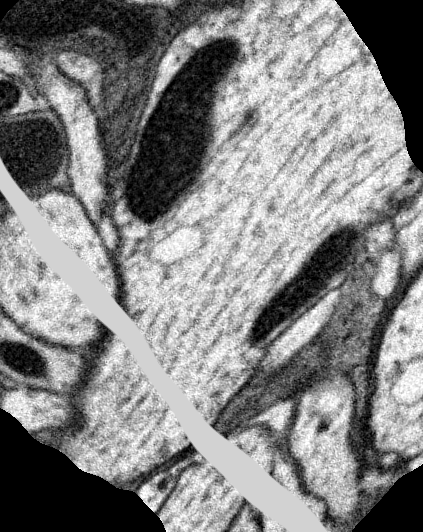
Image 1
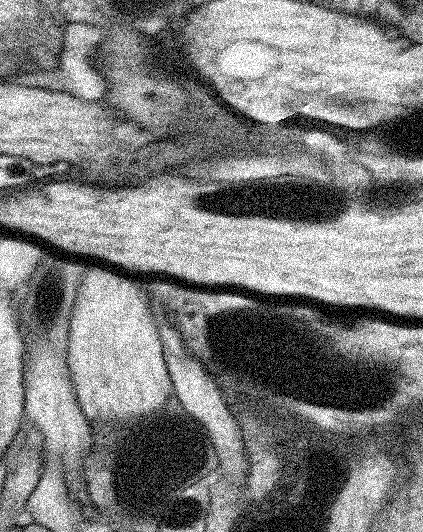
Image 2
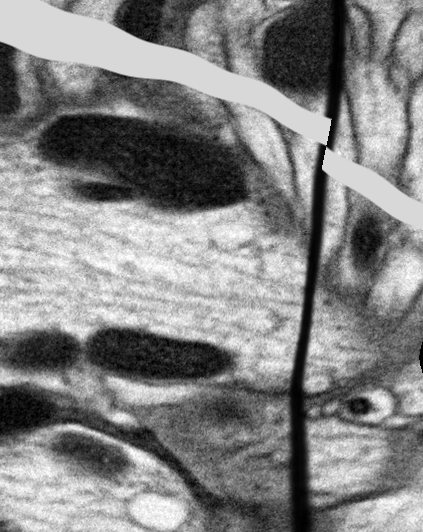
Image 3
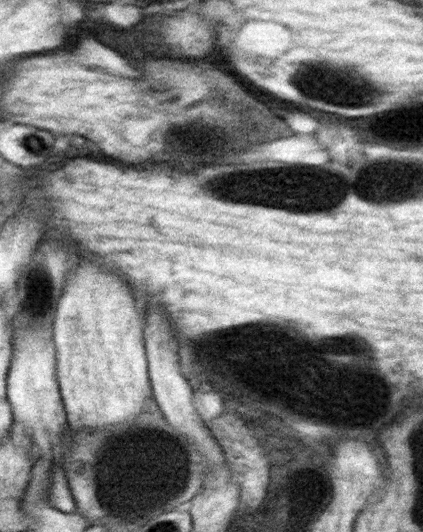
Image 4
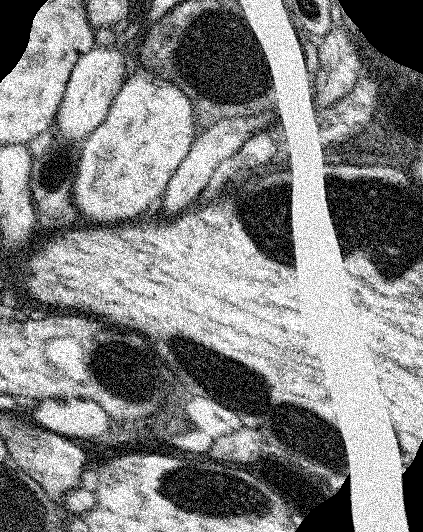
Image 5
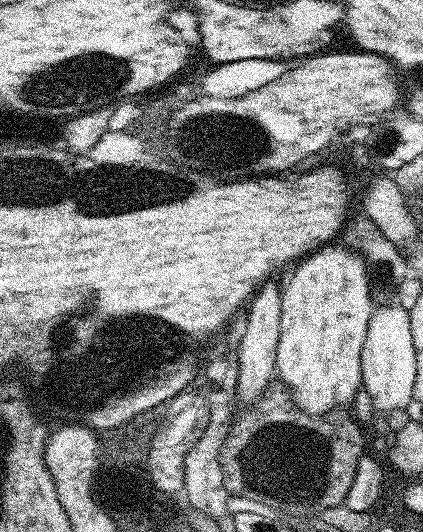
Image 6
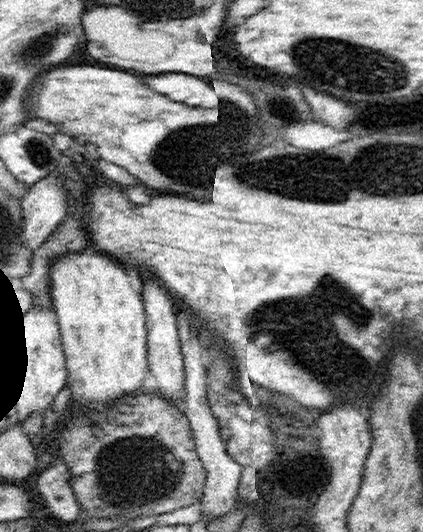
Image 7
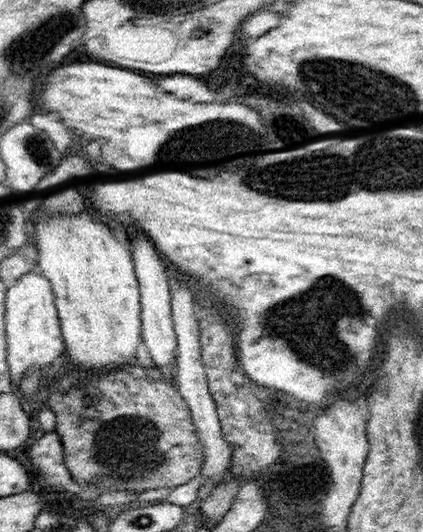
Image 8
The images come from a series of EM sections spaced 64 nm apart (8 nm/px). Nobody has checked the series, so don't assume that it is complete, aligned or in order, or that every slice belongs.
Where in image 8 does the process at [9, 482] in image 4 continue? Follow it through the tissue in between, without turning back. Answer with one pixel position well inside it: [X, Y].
[5, 426]

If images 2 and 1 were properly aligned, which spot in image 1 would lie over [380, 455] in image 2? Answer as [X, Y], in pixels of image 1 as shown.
[188, 2]

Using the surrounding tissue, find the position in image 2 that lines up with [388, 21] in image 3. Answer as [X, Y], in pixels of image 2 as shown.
[48, 487]

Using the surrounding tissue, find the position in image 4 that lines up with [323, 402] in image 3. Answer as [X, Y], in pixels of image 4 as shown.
[69, 149]

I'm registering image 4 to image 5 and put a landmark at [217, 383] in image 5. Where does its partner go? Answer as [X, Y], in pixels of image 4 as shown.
[290, 181]

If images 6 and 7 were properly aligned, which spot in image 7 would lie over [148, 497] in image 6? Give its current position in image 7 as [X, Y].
[271, 484]

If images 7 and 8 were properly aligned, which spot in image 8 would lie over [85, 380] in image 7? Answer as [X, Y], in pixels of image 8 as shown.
[79, 356]

